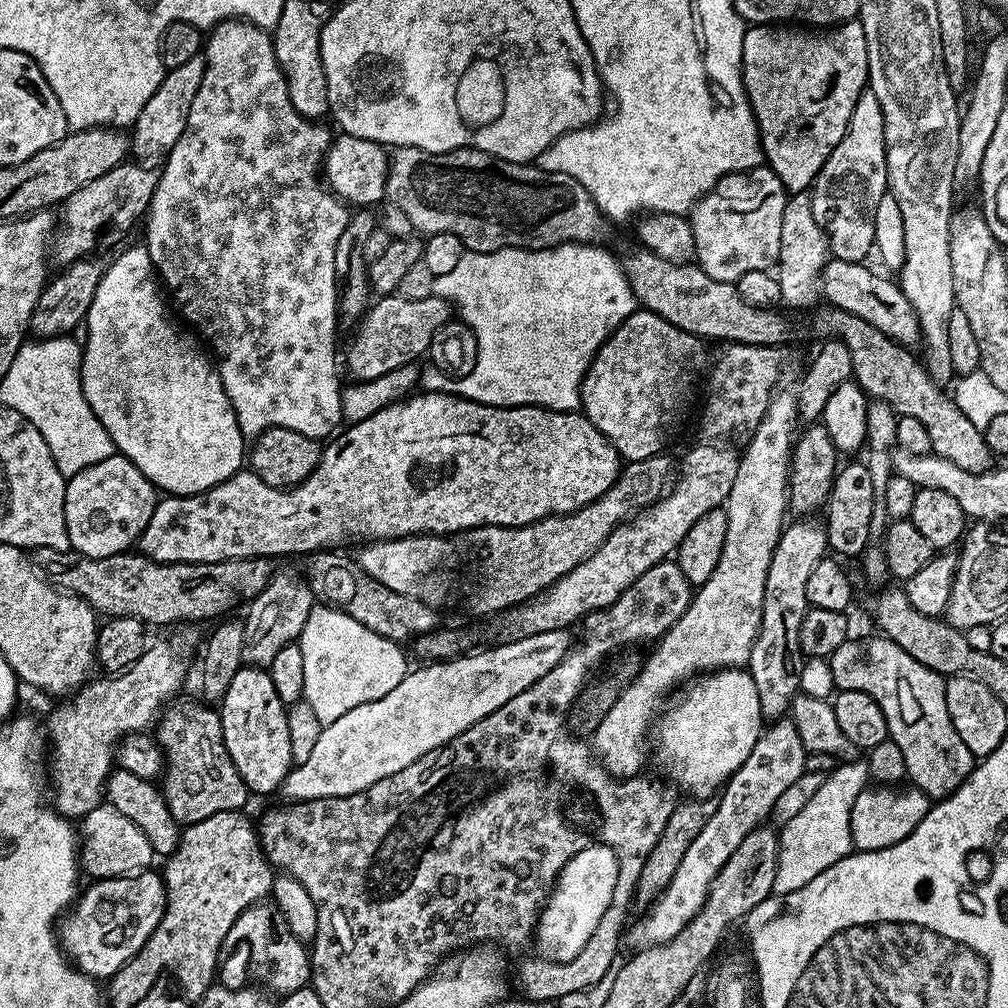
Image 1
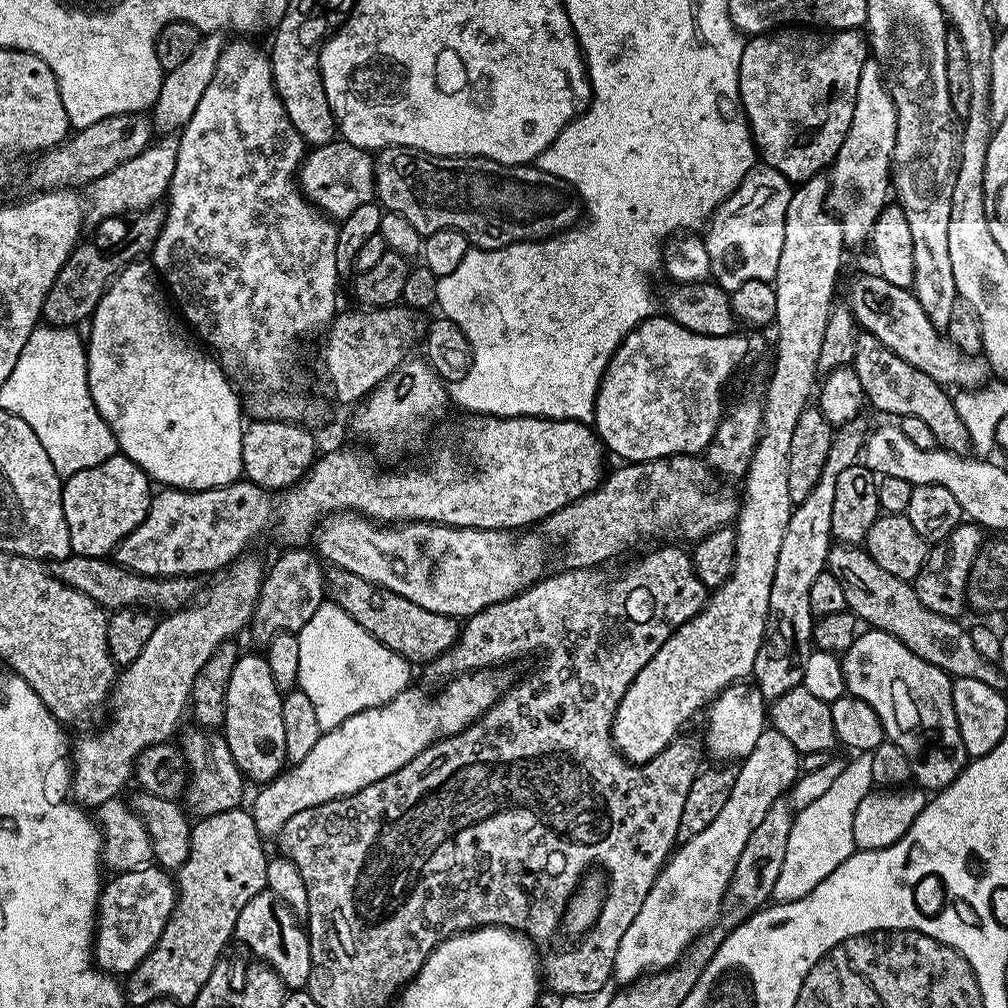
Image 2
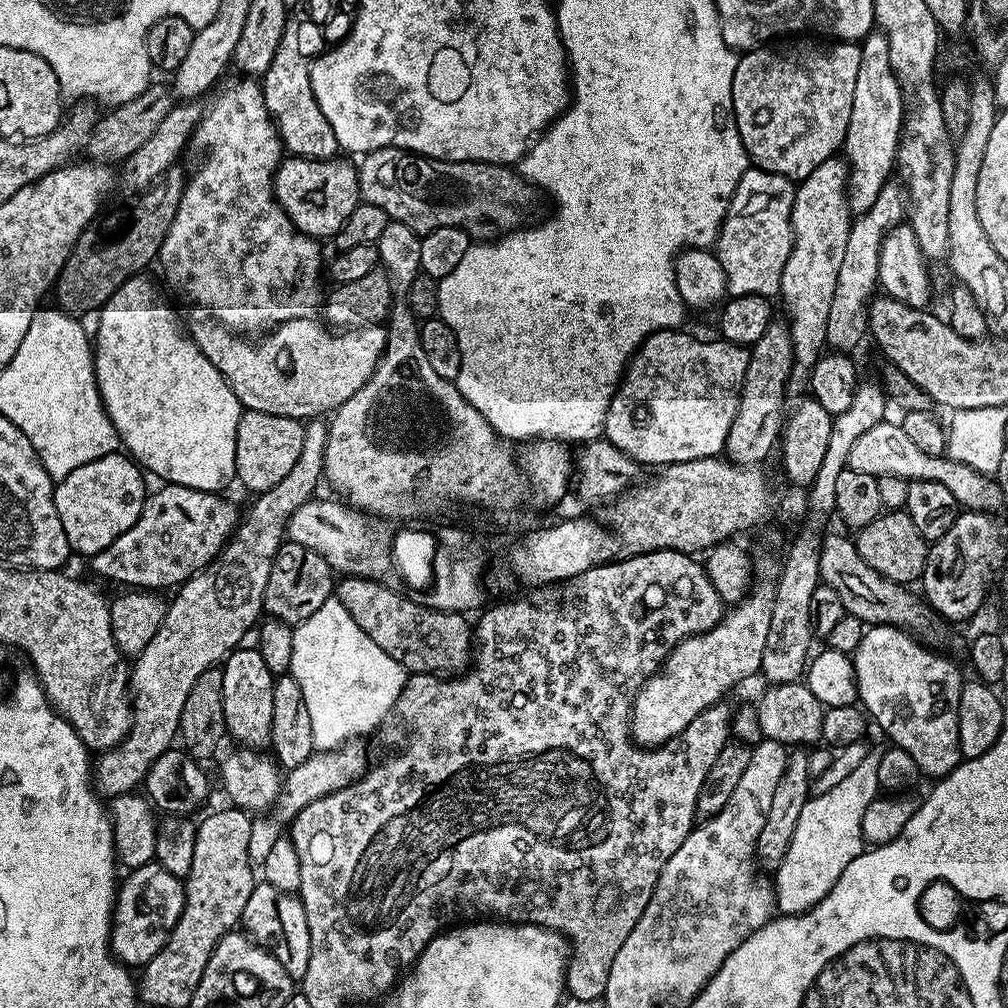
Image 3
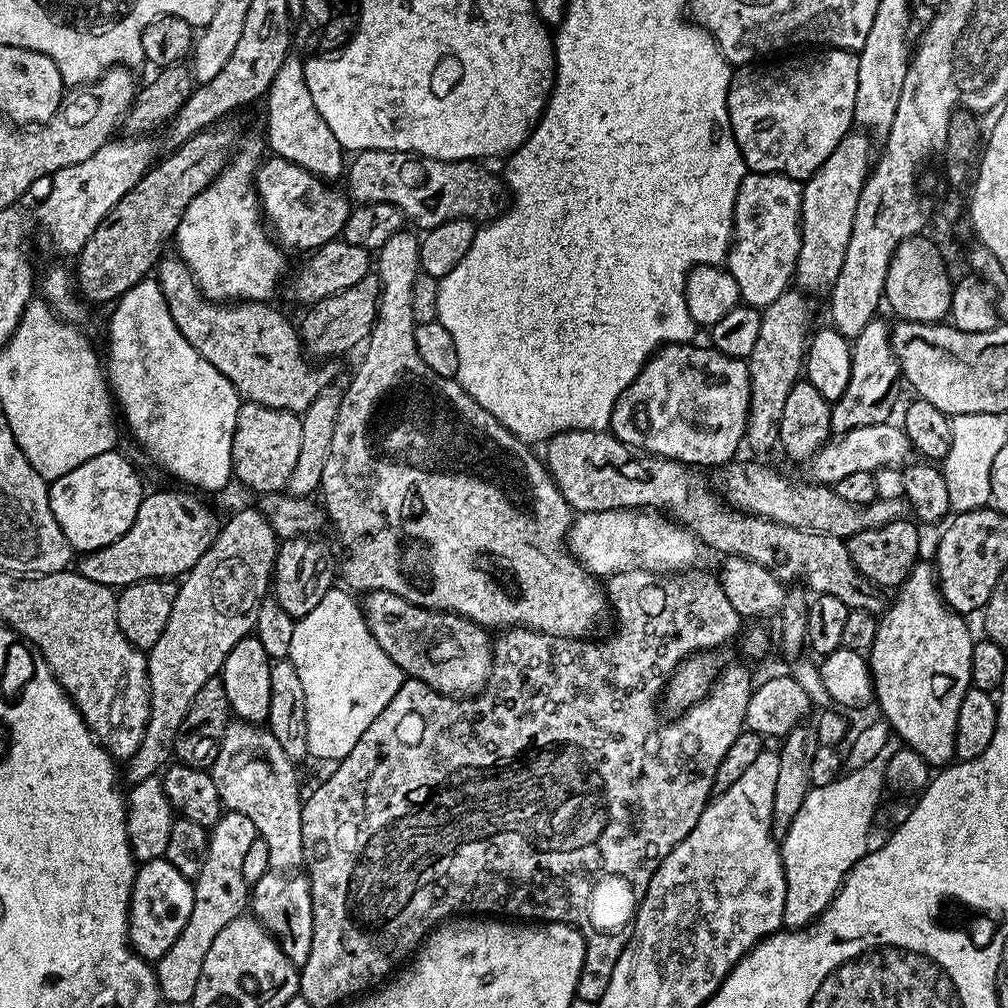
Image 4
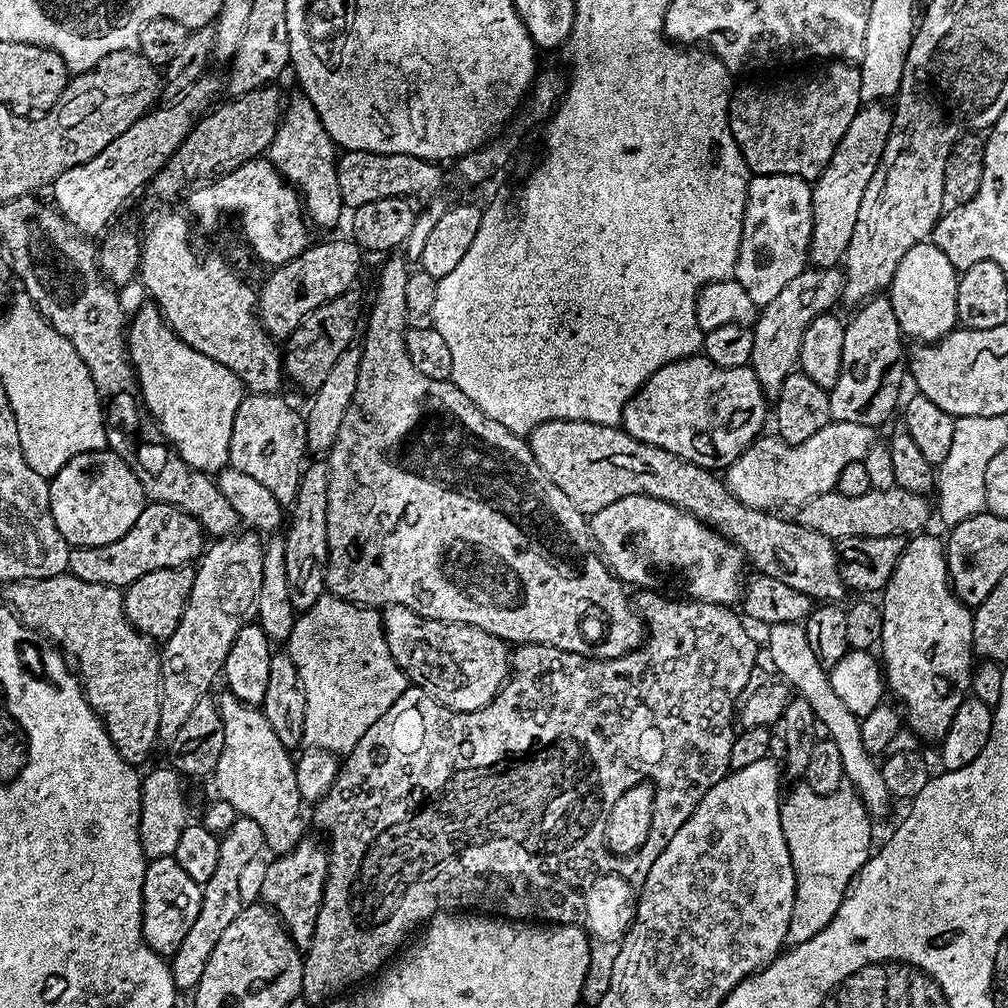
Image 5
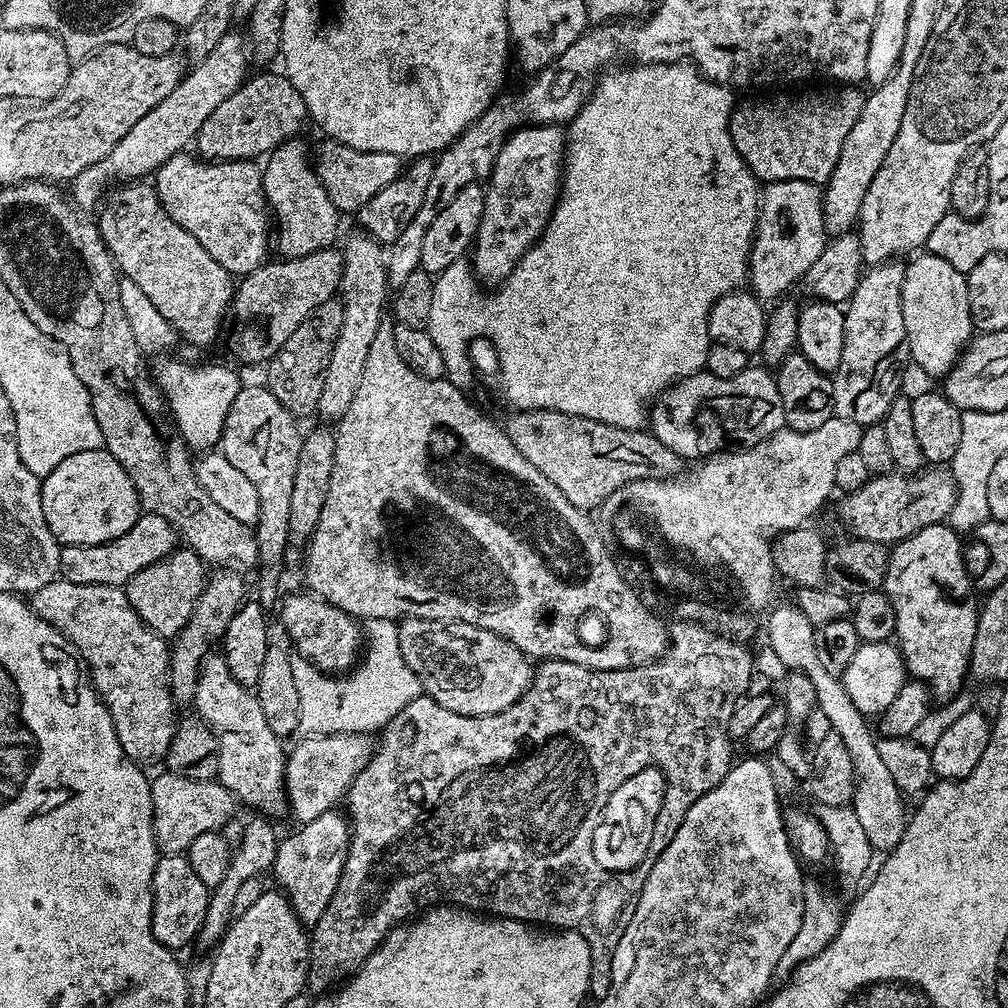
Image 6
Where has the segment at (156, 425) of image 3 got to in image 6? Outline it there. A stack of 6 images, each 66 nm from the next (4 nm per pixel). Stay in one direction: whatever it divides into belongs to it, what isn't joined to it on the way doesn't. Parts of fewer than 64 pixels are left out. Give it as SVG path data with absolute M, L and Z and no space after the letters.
M168 360L160 369L155 369L154 379L168 401L176 430L189 449L212 450L219 445L220 434L234 398L240 393L242 381L228 368L220 364L204 364L195 368L180 360Z

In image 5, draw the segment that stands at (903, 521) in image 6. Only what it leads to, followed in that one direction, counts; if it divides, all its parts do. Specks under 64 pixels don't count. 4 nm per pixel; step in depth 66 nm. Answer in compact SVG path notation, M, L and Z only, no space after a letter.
M873 488L858 498L846 498L838 491L818 494L810 503L801 504L795 513L796 523L803 528L829 536L833 542L842 538L882 538L883 536L911 537L925 531L928 519L934 516L929 497L923 492L911 492L905 488Z

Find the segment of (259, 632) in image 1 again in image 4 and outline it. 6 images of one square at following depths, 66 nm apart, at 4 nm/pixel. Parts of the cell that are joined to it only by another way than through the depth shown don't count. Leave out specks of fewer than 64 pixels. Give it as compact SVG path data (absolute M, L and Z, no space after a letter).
M311 535L295 536L283 541L276 550L276 562L272 565L272 578L270 581L271 595L290 614L295 621L301 620L322 597L334 587L334 556L320 540L312 540Z

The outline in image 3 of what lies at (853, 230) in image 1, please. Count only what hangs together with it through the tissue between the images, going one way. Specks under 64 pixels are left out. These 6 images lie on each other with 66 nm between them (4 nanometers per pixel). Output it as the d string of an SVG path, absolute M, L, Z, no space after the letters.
M879 31L864 37L858 48L854 102L844 139L843 155L848 162L848 207L859 214L874 206L874 198L893 175L896 150L904 127L904 95L890 66L890 46Z

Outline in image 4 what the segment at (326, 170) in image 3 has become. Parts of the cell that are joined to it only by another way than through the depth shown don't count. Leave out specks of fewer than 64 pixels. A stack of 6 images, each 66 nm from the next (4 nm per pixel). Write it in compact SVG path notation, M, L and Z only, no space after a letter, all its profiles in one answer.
M269 155L256 172L255 186L267 227L281 248L301 248L308 254L343 233L350 211L349 197L302 166L281 156Z

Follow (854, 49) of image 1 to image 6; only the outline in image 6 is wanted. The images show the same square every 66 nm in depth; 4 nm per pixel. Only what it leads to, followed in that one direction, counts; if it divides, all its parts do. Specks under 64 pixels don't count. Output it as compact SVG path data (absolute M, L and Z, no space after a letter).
M824 86L821 92L804 92L801 96L780 96L771 100L764 94L761 100L737 103L728 119L730 138L746 166L757 181L805 180L821 186L827 184L846 134L862 114L865 93L856 86Z

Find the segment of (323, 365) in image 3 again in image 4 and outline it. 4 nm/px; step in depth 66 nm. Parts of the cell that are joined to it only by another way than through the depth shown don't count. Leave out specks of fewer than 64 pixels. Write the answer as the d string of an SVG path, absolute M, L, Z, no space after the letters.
M168 255L159 261L158 279L162 294L170 306L170 318L174 318L174 326L182 330L182 338L186 338L186 342L190 342L190 346L194 346L194 350L198 350L198 354L202 354L202 358L206 358L206 362L218 370L218 374L231 382L241 401L303 414L310 402L314 402L314 398L318 398L331 385L328 383L332 380L332 372L328 368L311 368L307 364L309 361L297 325L291 324L268 302L236 302L229 306L224 302L207 300L179 256Z

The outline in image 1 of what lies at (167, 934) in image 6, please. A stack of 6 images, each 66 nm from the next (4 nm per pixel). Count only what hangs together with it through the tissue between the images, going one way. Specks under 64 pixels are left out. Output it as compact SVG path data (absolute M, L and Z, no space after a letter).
M145 870L135 876L100 878L85 892L83 889L64 913L58 924L58 940L75 967L93 980L104 982L118 974L118 970L146 946L158 922L162 922L165 910L166 886L159 871Z

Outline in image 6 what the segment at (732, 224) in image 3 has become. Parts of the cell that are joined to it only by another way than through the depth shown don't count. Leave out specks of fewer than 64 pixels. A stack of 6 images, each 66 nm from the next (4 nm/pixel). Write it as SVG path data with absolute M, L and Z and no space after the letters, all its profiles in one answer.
M774 180L765 183L760 197L760 217L756 220L756 235L752 237L752 249L748 255L746 280L749 285L752 283L751 291L761 301L769 302L780 298L775 296L782 295L787 288L795 284L797 287L803 281L806 270L818 262L829 239L830 234L824 229L824 193L821 185L805 180Z

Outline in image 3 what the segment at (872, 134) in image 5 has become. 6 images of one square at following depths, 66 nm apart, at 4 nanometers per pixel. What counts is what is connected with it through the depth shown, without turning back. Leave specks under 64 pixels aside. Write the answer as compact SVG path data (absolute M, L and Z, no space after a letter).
M839 155L826 158L806 179L796 184L796 197L792 207L792 249L790 258L786 258L786 270L782 270L779 299L784 299L788 307L786 323L792 339L792 377L788 382L789 393L802 389L808 383L808 377L820 357L825 353L828 339L826 326L830 318L830 302L834 299L834 286L838 282L838 270L842 267L842 257L846 251L846 238L850 230L854 213L848 207L848 162Z

